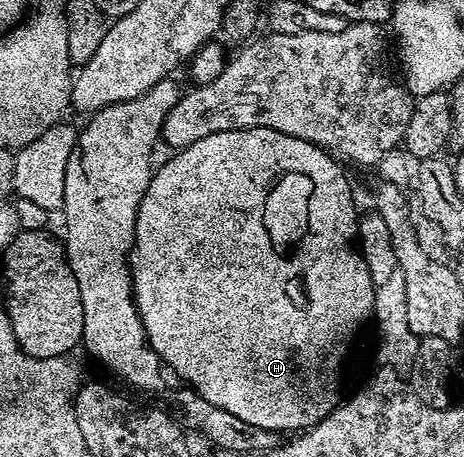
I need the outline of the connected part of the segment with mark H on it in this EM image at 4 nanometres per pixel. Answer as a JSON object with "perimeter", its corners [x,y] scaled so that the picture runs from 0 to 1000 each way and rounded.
{"perimeter":[[[580,278],[453,291],[453,300],[435,300],[435,309],[418,309],[418,317],[390,322],[373,339],[379,341],[358,350],[347,365],[343,359],[328,376],[323,405],[297,449],[280,560],[284,648],[319,753],[332,772],[341,772],[347,796],[371,801],[405,836],[399,840],[453,877],[453,886],[470,886],[470,895],[487,895],[487,904],[504,904],[504,912],[539,930],[565,930],[565,939],[584,943],[644,947],[675,934],[726,888],[724,812],[739,807],[750,757],[774,729],[776,713],[802,698],[802,661],[810,648],[802,608],[772,547],[772,460],[759,438],[759,409],[731,365],[735,359],[683,313]]]}

